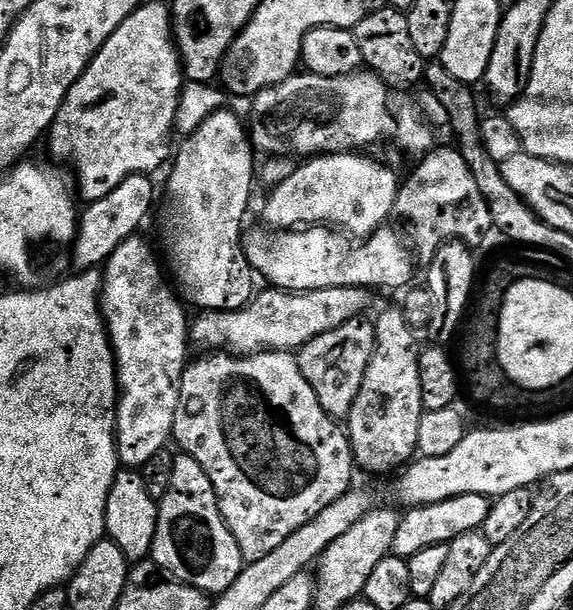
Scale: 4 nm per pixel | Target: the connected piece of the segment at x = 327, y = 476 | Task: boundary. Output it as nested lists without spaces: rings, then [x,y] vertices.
[[[212,351],[185,365],[180,380],[178,411],[174,415],[172,437],[187,456],[198,459],[202,471],[210,475],[224,516],[244,562],[270,555],[314,515],[322,515],[330,503],[342,499],[353,488],[354,458],[348,434],[318,403],[314,387],[306,383],[297,354],[292,351],[265,351],[233,355]]]

